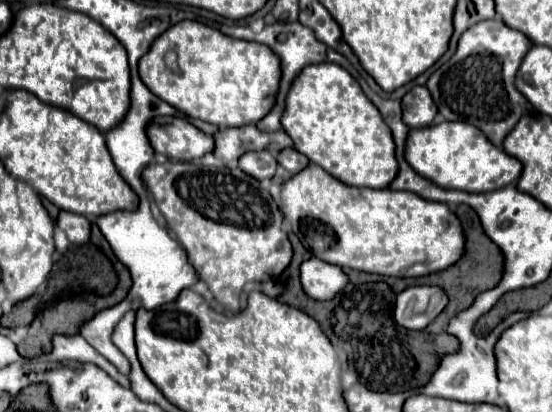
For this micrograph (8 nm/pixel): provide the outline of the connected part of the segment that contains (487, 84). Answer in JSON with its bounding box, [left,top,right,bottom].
[427,19,531,149]

